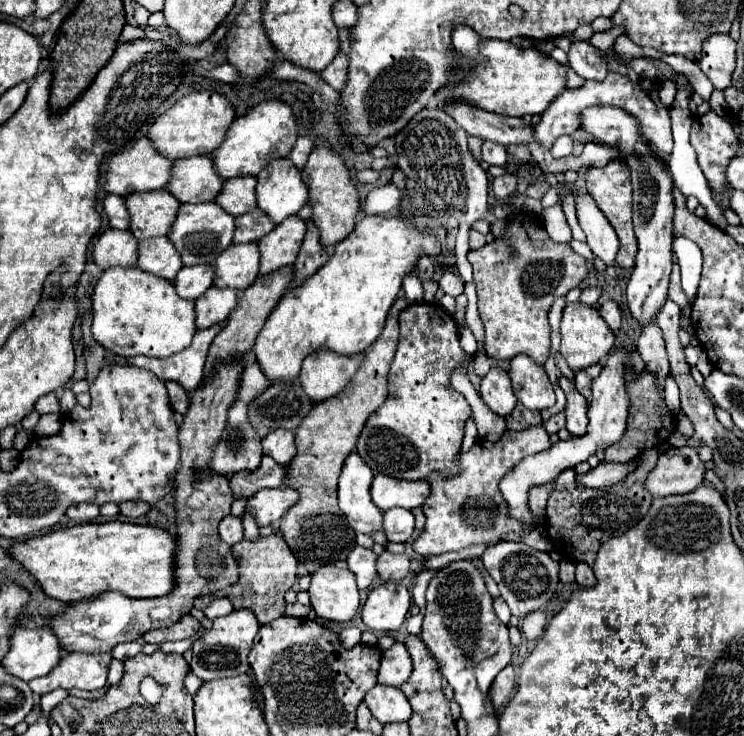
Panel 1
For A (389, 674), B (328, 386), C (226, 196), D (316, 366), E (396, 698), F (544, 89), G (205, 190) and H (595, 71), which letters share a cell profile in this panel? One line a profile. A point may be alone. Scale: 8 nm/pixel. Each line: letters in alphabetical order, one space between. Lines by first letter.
A
B D
C
E
F
G
H

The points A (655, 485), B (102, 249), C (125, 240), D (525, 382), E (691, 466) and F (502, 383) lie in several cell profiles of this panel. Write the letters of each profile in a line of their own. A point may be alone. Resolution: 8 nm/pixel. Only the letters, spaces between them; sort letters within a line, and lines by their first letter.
A E
B C
D
F

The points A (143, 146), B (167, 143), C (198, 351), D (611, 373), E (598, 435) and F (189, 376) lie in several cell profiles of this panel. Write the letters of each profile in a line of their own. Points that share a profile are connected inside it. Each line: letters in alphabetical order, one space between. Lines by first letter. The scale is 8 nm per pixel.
A
B
C F
D E

